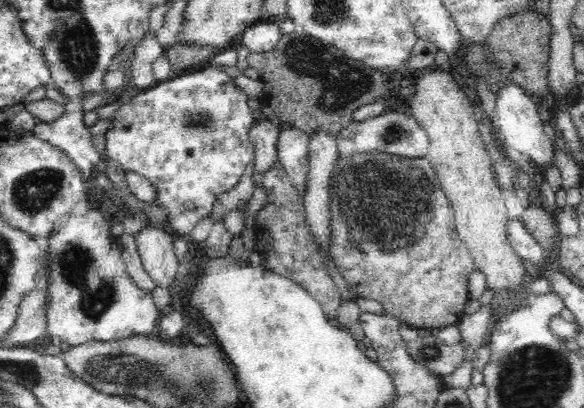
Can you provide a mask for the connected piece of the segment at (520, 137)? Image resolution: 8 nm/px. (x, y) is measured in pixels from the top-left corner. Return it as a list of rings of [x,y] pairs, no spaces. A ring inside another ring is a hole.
[[[503,82],[496,93],[495,115],[502,139],[519,155],[529,156],[529,161],[544,171],[555,162],[555,145],[543,130],[543,121],[537,112],[538,103],[517,82]]]

